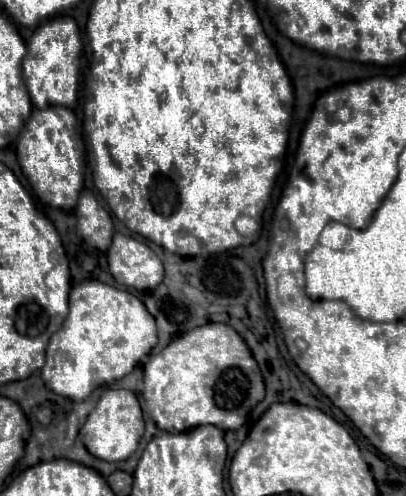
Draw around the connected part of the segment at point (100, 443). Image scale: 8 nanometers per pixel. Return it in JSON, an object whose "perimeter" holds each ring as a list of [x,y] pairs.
{"perimeter":[[[106,390],[98,406],[90,412],[86,424],[82,426],[80,440],[84,442],[84,446],[92,456],[106,462],[120,462],[134,454],[142,434],[144,434],[144,418],[136,394],[130,390]]]}

